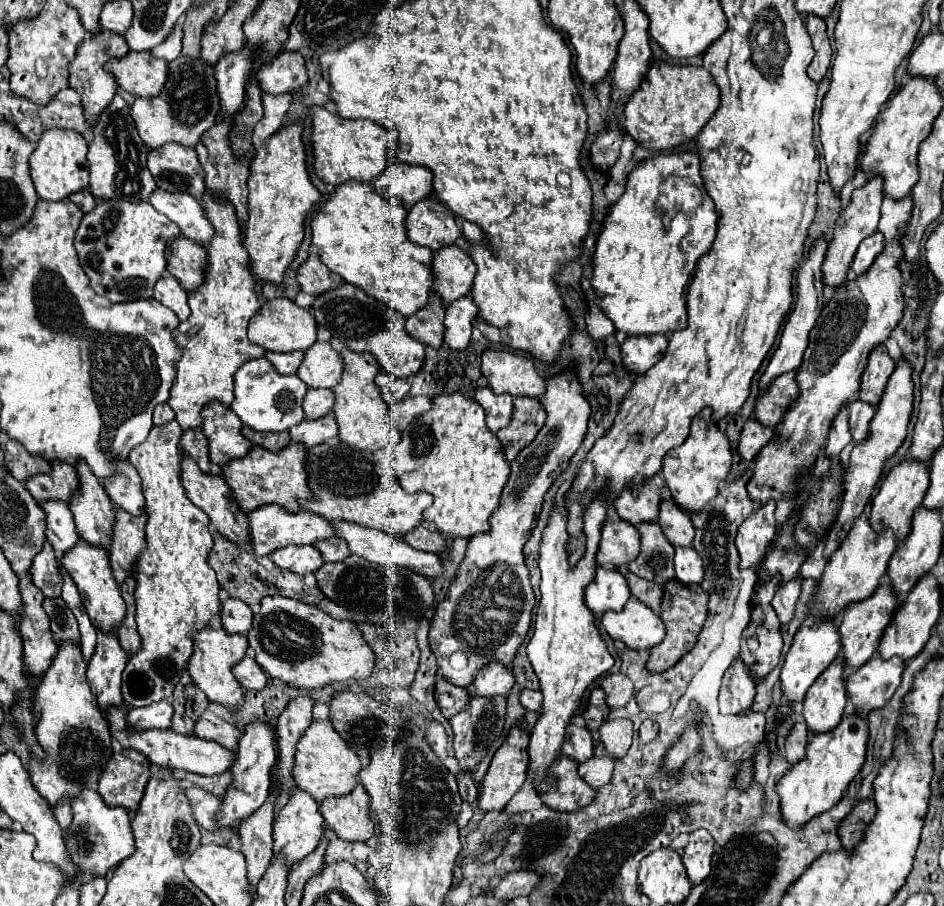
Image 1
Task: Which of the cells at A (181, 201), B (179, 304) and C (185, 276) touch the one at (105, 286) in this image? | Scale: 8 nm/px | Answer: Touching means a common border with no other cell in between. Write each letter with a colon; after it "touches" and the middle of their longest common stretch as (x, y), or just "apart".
A: touches (165, 215)
B: touches (156, 282)
C: touches (167, 249)

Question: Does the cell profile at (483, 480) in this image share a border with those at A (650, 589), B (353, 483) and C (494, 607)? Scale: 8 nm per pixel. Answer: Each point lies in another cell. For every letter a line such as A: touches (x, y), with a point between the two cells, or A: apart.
A: apart
B: touches (418, 492)
C: touches (498, 505)

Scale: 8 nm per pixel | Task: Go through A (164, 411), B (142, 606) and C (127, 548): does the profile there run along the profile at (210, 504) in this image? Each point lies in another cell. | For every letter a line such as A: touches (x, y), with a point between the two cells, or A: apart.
A: apart
B: touches (189, 498)
C: apart

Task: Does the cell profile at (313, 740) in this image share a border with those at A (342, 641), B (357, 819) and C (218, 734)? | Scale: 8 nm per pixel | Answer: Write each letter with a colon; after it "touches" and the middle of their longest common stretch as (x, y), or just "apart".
A: apart
B: touches (341, 795)
C: apart

